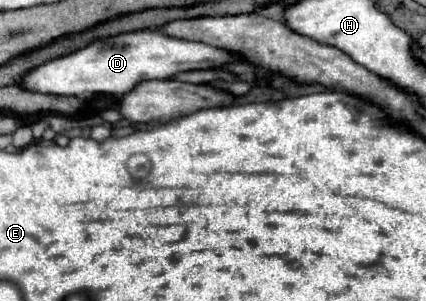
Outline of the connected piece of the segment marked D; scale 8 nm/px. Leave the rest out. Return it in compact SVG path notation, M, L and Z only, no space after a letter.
M139 30L139 32L129 32L129 34L119 34L111 36L105 40L93 40L85 48L79 48L67 56L59 56L55 60L49 60L37 68L31 68L23 78L21 86L31 92L43 92L43 94L57 94L57 96L81 96L85 92L89 94L111 94L111 96L121 96L125 90L133 90L137 82L143 80L167 80L179 72L187 70L207 70L207 68L217 68L225 62L235 62L237 56L231 52L213 48L203 42L187 42L187 40L177 40L159 34L157 30Z

